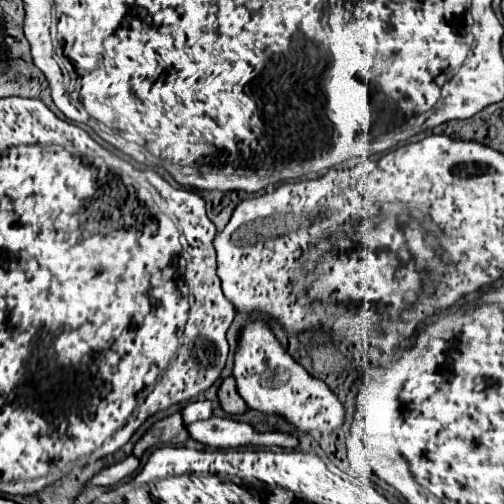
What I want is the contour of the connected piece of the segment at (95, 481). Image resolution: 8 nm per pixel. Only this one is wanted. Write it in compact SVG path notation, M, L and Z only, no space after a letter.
M130 455L130 457L126 457L124 461L120 461L120 463L116 463L116 465L112 465L112 467L106 467L106 469L102 469L100 473L96 473L88 483L90 485L98 485L98 487L108 487L108 485L114 485L114 483L118 483L120 479L124 479L124 477L128 477L128 475L132 475L136 469L138 469L138 459L134 457L134 455Z

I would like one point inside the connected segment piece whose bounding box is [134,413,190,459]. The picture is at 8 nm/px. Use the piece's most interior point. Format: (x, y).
(170, 429)

